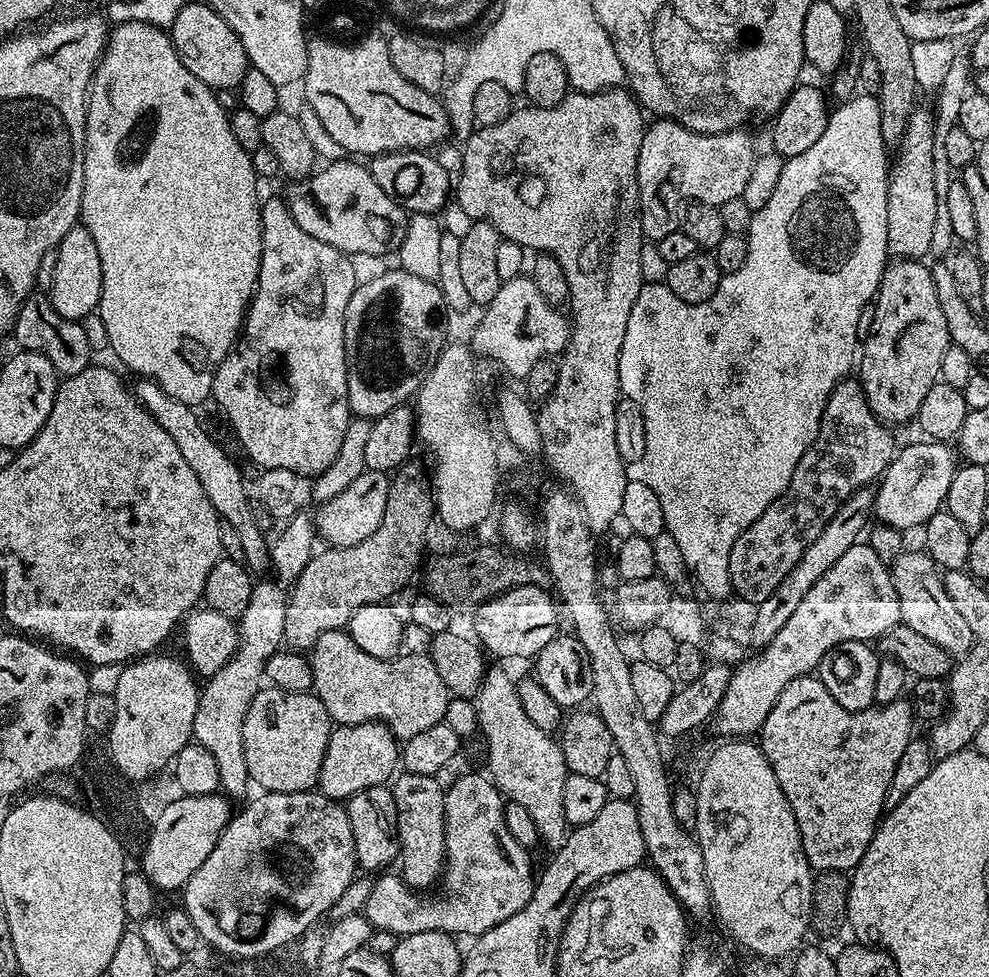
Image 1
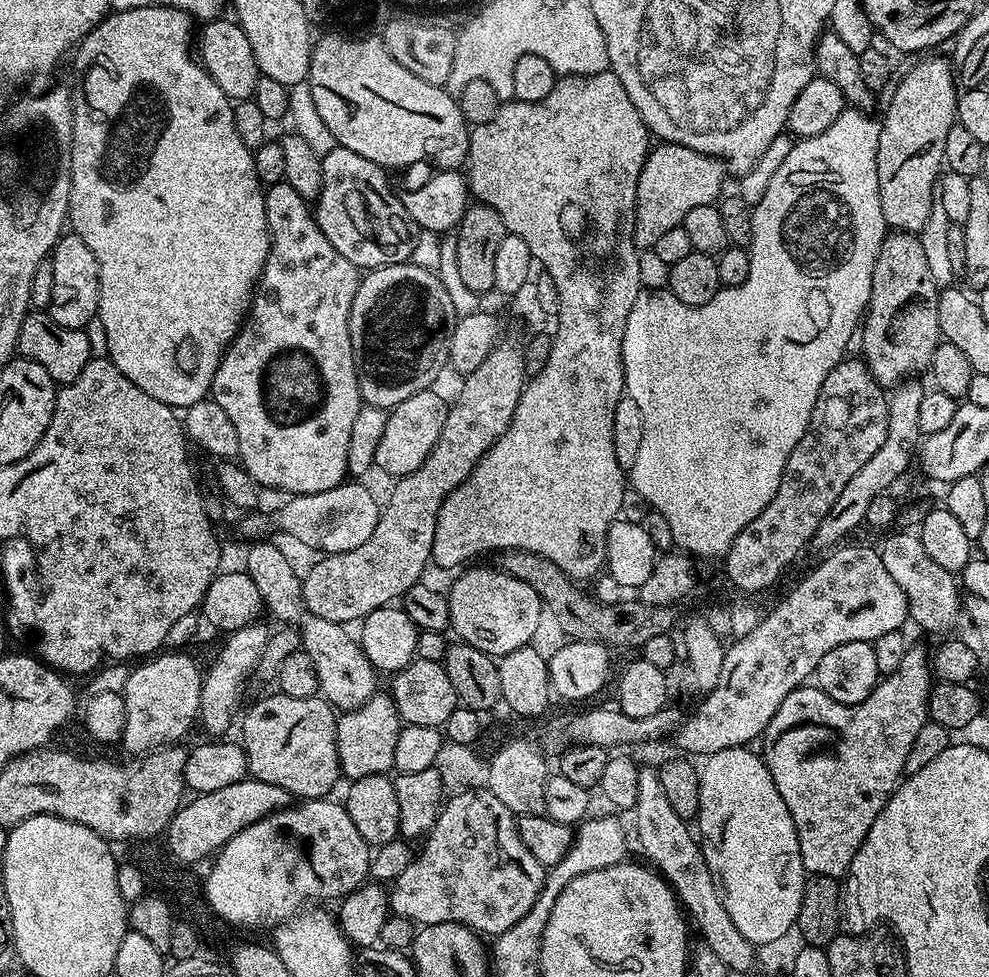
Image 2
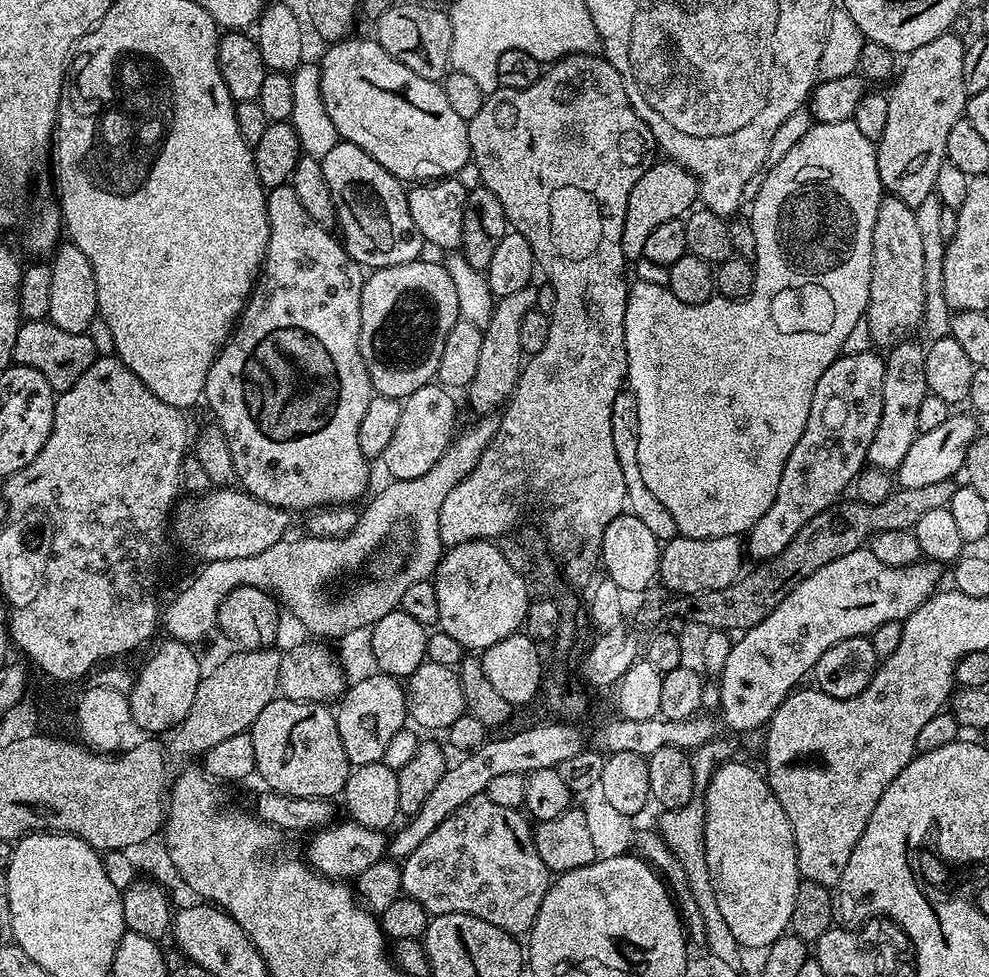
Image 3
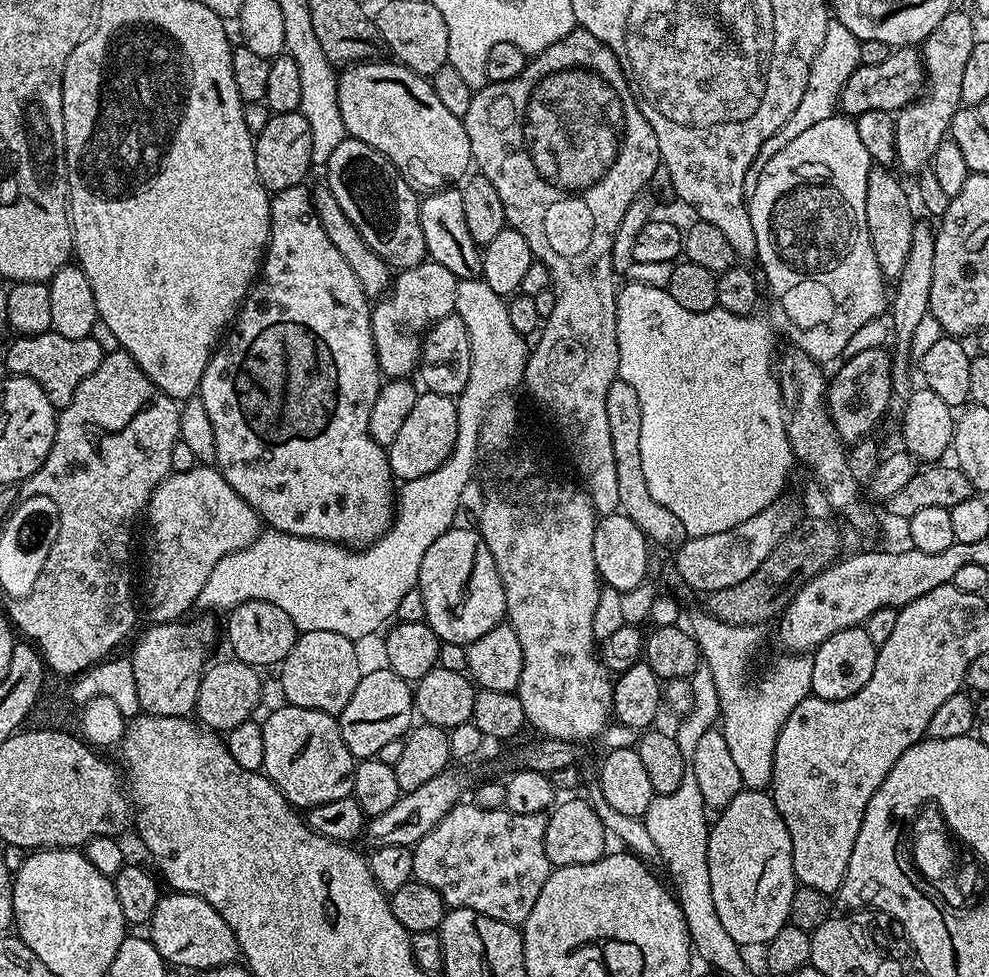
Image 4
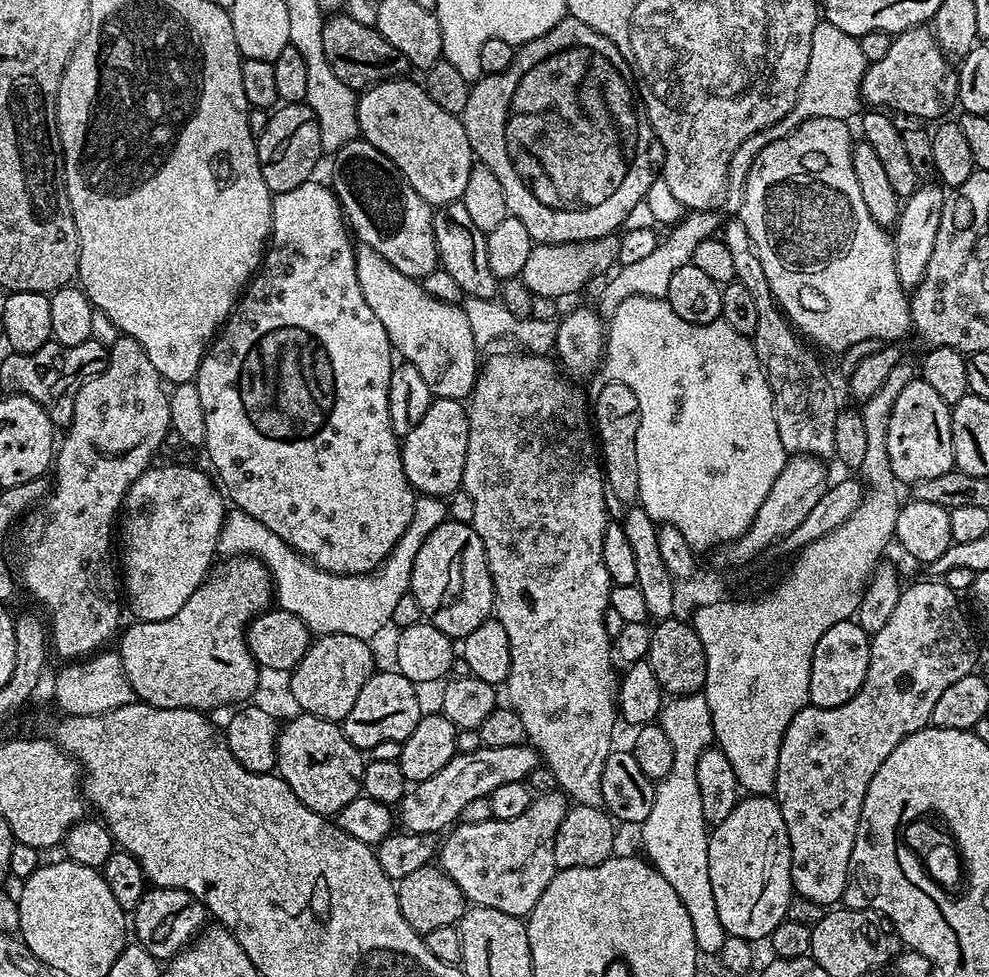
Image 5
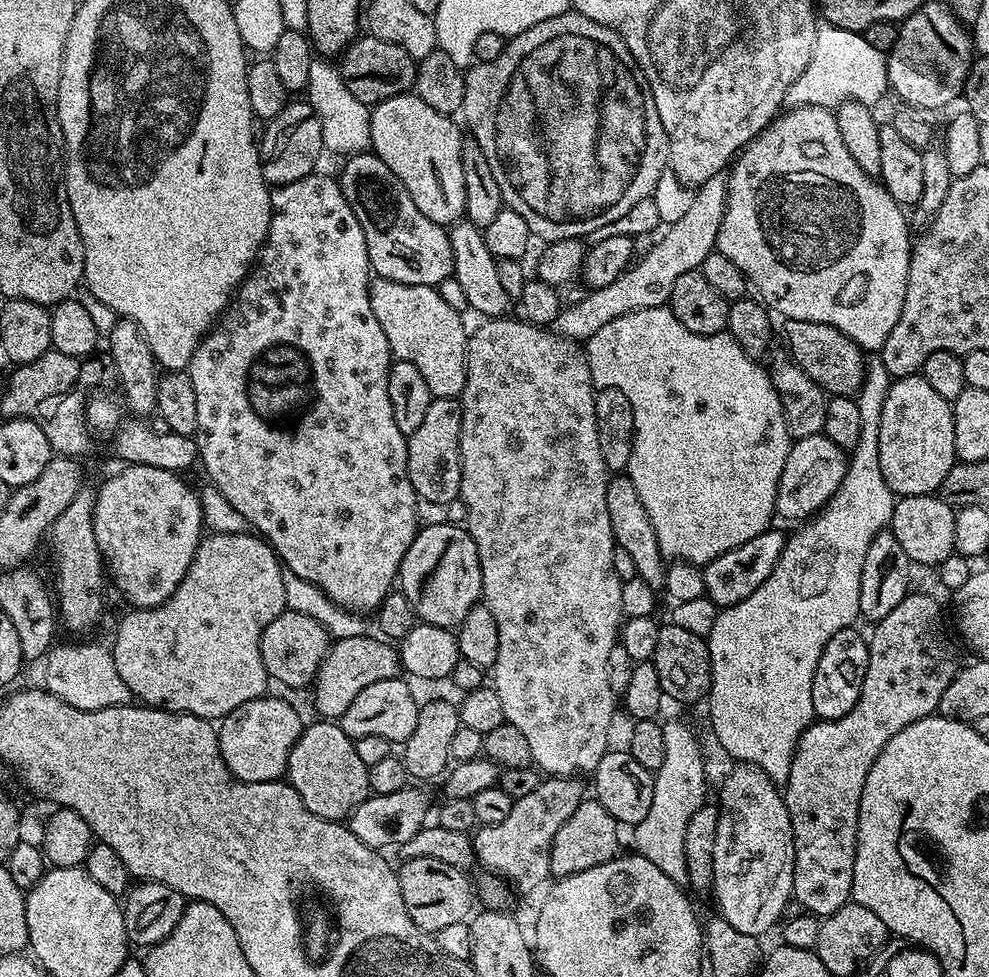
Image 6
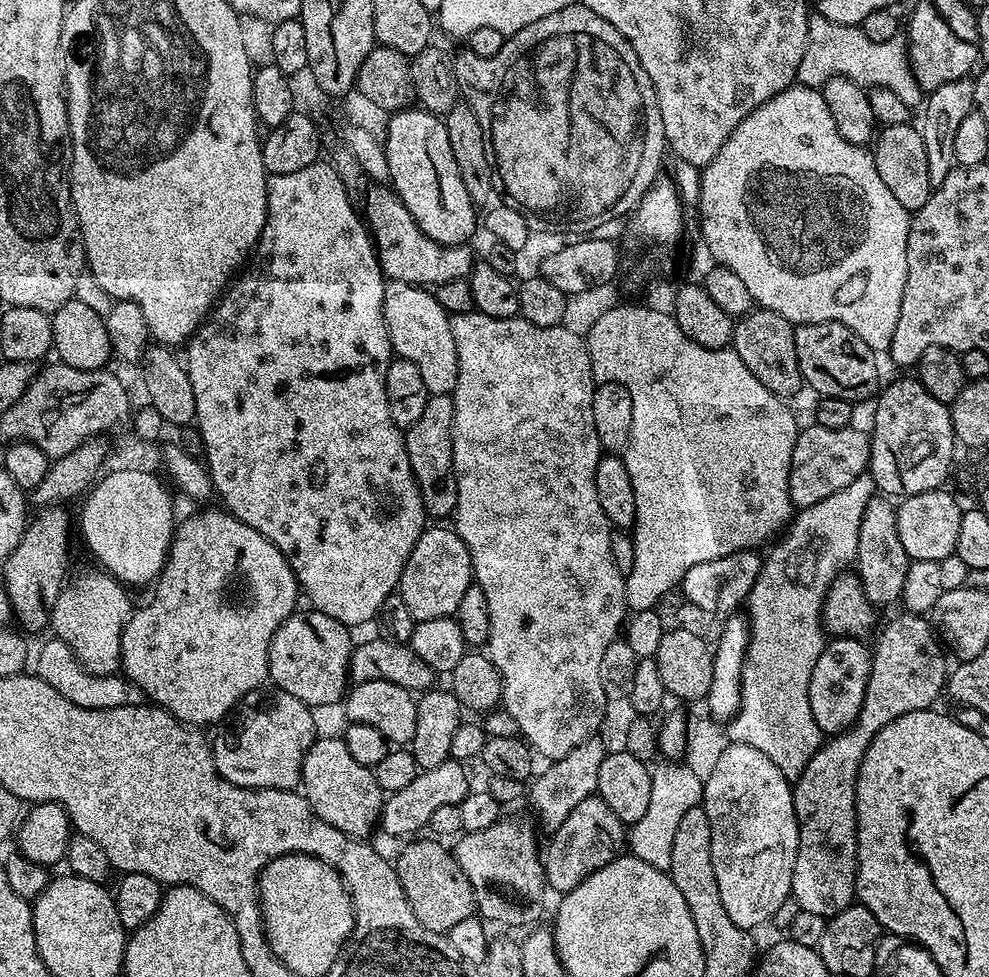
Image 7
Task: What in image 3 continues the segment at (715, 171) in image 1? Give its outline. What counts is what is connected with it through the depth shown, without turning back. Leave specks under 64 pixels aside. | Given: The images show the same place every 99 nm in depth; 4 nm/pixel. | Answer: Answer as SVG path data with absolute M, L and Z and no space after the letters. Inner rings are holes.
M667 158L653 162L646 170L646 174L638 178L636 192L638 200L640 196L640 212L633 211L622 230L622 254L628 262L635 262L643 257L646 238L650 238L654 229L662 226L662 222L681 219L698 200L696 179L682 165L675 164Z

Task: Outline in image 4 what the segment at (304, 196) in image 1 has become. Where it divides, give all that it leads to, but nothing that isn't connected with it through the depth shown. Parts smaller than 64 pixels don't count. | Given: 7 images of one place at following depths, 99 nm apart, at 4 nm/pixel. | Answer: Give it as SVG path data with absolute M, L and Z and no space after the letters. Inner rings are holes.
M345 138L334 146L326 165L328 188L338 198L346 218L354 222L358 234L393 269L403 270L423 264L428 259L426 238L422 238L421 197L408 179L374 146Z

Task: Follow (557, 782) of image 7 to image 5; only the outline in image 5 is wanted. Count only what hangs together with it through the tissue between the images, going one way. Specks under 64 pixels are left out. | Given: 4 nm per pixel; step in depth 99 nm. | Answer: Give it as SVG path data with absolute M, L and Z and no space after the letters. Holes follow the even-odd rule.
M555 790L533 795L530 810L519 818L457 823L439 845L438 867L452 879L458 890L462 890L469 905L527 917L558 871L554 862L554 838L569 807L568 797Z

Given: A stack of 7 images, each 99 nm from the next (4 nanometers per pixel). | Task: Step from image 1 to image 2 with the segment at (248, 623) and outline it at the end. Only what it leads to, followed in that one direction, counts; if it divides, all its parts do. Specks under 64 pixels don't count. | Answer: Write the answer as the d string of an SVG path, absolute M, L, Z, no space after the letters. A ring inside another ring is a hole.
M257 622L250 626L242 626L242 630L234 630L223 637L224 645L216 656L216 661L203 673L200 681L200 714L199 727L208 731L212 738L220 738L232 724L232 719L241 711L240 699L244 696L244 683L259 669L262 650L266 650L266 642L270 635L270 628L264 622Z

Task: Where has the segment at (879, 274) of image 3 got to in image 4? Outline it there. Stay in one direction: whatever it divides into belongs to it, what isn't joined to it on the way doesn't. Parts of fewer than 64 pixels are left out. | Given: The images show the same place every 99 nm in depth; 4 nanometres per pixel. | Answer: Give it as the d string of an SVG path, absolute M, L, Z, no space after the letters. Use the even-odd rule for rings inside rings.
M873 166L870 170L870 174L866 178L866 226L870 230L870 246L874 246L874 258L878 262L878 266L882 270L882 274L885 278L899 278L902 274L902 270L906 266L906 258L910 258L910 246L914 242L914 226L918 222L917 217L912 217L912 200L908 197L907 190L900 185L899 178L901 179L901 177L897 175L895 171L892 173L892 171L893 169L888 166Z

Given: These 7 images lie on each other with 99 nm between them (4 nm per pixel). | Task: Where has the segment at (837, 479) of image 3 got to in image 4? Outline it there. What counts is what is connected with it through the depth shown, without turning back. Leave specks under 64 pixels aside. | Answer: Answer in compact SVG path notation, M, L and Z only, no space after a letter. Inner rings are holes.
M864 348L854 352L827 381L827 410L836 427L836 435L848 446L865 439L892 404L893 353L884 348Z

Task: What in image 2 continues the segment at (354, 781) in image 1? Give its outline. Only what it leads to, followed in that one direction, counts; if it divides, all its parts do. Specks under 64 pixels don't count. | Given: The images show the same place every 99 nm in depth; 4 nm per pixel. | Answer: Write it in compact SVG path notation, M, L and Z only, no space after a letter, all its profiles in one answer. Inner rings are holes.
M373 694L369 700L362 702L354 710L343 713L336 722L336 741L338 742L338 762L341 773L349 781L367 776L382 776L393 771L394 746L402 721L396 703L391 695Z

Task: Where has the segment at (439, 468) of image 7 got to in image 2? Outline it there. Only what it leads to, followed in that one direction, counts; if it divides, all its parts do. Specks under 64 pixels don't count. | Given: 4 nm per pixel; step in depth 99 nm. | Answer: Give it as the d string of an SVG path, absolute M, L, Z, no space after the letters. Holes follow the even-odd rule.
M436 390L410 394L406 402L398 402L388 412L386 430L378 441L378 450L374 453L374 465L381 468L391 478L399 478L412 474L426 462L426 454L434 450L434 442L438 442L438 434L442 434L442 426L446 423L449 401L443 400Z

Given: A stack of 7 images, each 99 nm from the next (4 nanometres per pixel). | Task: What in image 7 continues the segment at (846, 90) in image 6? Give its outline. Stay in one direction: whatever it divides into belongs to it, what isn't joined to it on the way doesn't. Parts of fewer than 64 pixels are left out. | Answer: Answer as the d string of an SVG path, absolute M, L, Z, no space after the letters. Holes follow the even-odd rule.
M812 14L808 18L806 54L802 54L802 62L798 62L796 84L819 89L831 76L845 76L855 84L868 88L894 90L894 94L898 94L898 98L902 98L902 102L906 102L911 109L915 109L922 100L922 89L912 73L908 45L903 39L870 42L859 26L832 24L825 16Z

